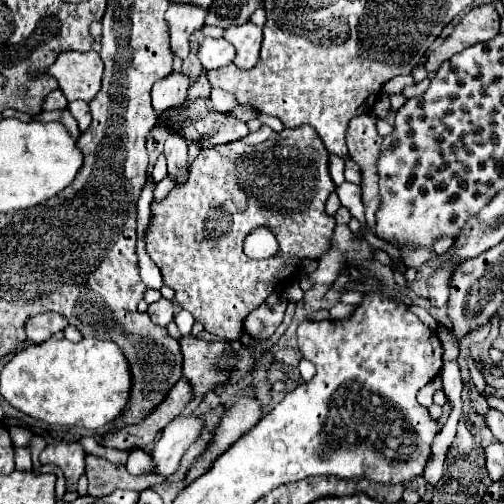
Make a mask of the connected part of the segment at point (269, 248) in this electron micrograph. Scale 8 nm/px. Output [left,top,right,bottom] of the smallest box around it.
[244,229,276,257]

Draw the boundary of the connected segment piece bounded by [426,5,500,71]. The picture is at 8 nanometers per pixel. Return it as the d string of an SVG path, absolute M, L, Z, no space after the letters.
M480 5L466 13L462 21L454 27L452 35L428 57L426 71L436 71L444 61L454 57L466 47L472 47L480 41L494 39L500 33L500 15L494 5Z

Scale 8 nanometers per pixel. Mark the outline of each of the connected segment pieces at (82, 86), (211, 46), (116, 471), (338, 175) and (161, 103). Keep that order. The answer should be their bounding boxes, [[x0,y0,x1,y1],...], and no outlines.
[[46,51,103,103],[196,37,234,71],[86,455,164,497],[330,155,344,185],[152,71,190,113]]

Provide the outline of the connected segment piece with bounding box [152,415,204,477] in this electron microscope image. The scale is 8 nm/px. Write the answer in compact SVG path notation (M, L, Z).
M194 415L176 417L170 425L166 425L152 453L152 459L156 463L156 475L172 475L178 469L182 455L202 435L202 429L202 419Z

